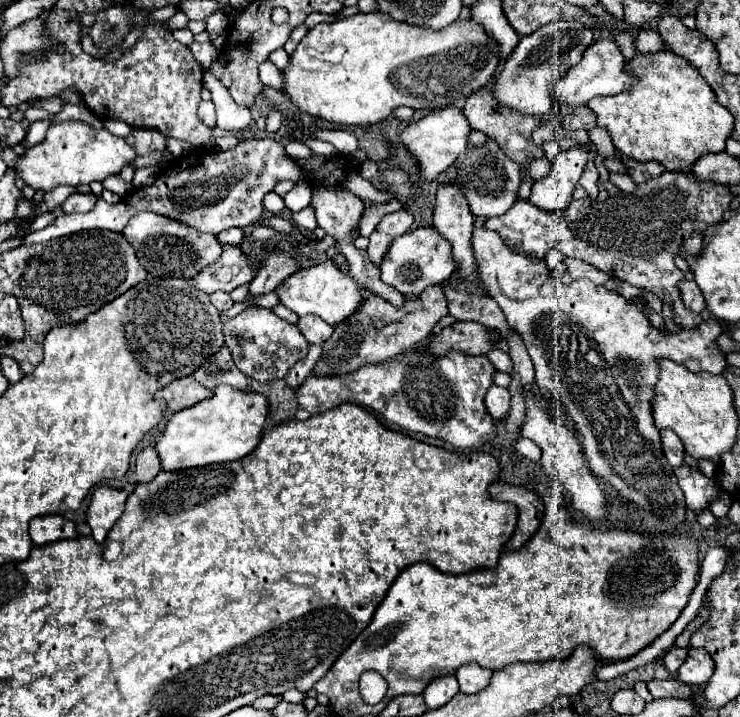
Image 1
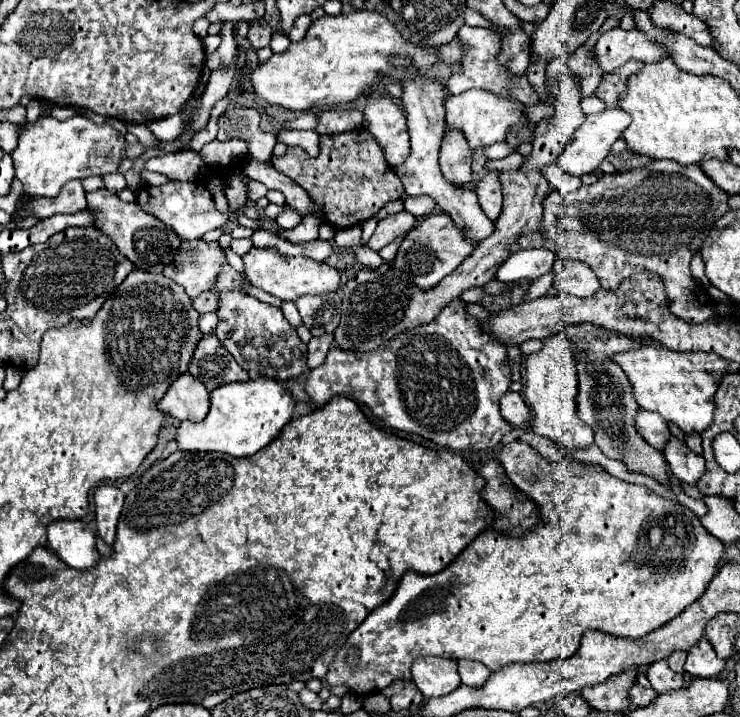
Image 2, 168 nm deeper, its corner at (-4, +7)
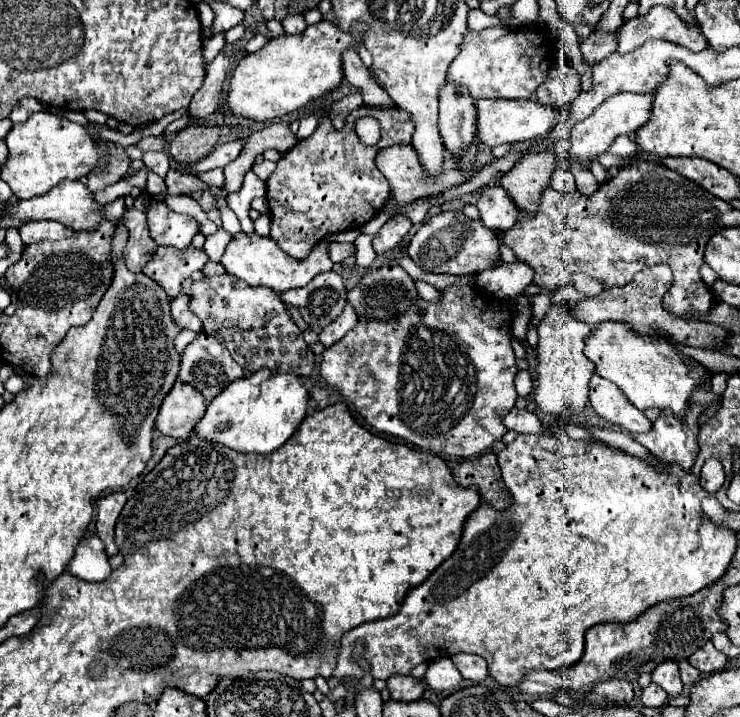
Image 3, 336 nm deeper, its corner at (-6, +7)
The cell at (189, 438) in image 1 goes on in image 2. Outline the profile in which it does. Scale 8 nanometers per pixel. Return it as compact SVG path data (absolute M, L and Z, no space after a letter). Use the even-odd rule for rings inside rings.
M260 377L246 383L228 383L212 391L210 411L204 421L182 421L176 433L180 451L190 453L228 453L234 457L248 457L266 447L280 429L292 419L294 401L290 393L276 381Z

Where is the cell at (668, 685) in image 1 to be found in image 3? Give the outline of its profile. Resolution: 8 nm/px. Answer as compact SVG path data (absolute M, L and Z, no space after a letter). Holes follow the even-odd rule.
M664 661L652 671L652 681L658 683L668 695L682 693L682 681L680 681L680 669L676 661Z

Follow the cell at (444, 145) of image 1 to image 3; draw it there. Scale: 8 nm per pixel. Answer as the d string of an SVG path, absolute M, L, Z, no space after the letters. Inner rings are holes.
M480 99L476 101L478 109L478 139L488 145L496 147L502 143L516 143L516 141L532 141L544 137L552 127L564 121L570 115L570 109L554 109L552 105L542 105L536 99Z

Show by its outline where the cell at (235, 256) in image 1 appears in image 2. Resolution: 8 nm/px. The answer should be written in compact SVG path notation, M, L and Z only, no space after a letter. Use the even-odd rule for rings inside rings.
M184 241L176 261L164 269L164 275L186 289L194 299L202 291L214 289L220 269L226 265L226 253L218 241Z

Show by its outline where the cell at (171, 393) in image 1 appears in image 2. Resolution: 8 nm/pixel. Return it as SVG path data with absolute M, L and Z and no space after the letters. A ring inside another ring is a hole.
M184 373L158 401L158 409L178 421L202 421L210 409L210 393L202 381L196 381L190 373Z

